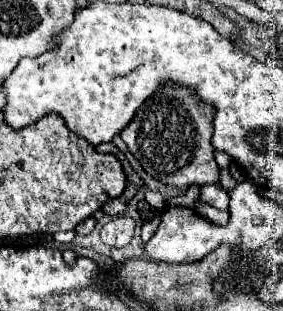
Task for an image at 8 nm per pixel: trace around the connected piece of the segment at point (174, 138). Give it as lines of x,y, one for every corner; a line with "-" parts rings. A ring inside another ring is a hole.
164,86
140,112
134,120
120,132
128,150
136,156
142,168
158,182
188,188
192,184
218,184
220,170
214,160
214,148
210,144
212,138
212,106
200,102
200,98
188,88

